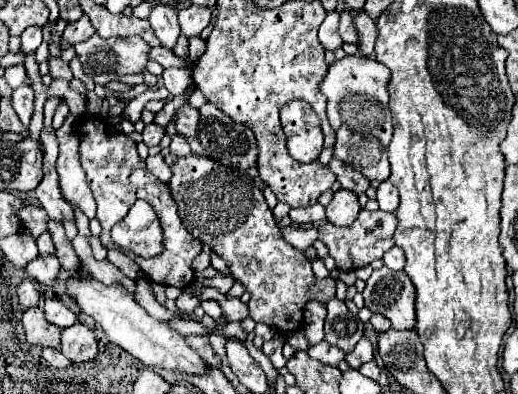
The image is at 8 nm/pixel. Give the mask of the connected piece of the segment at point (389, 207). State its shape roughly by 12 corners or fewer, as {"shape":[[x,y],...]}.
{"shape":[[390,181],[378,187],[378,205],[382,211],[398,209],[398,189]]}

